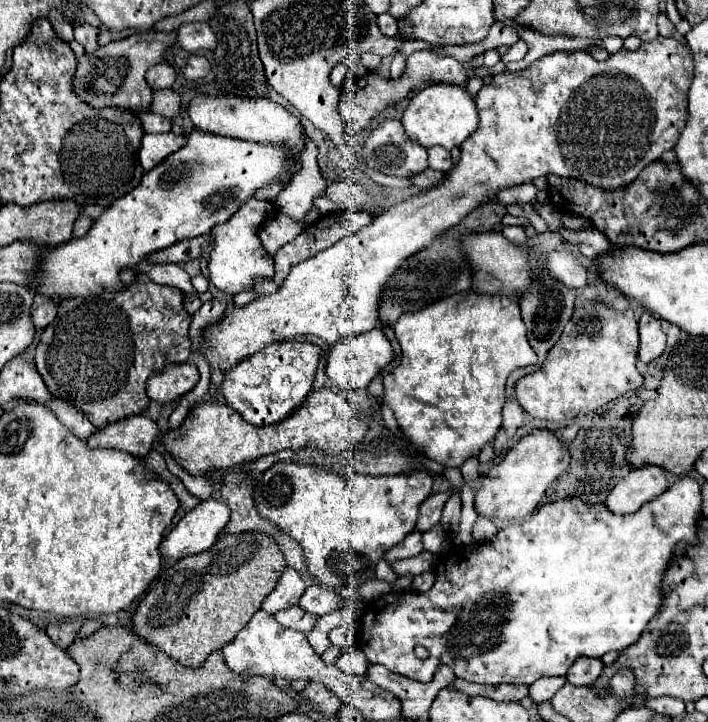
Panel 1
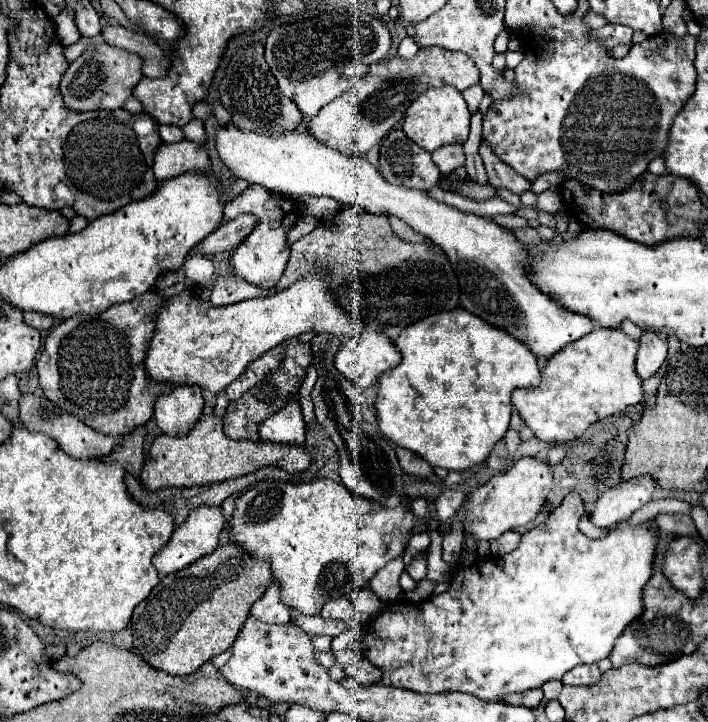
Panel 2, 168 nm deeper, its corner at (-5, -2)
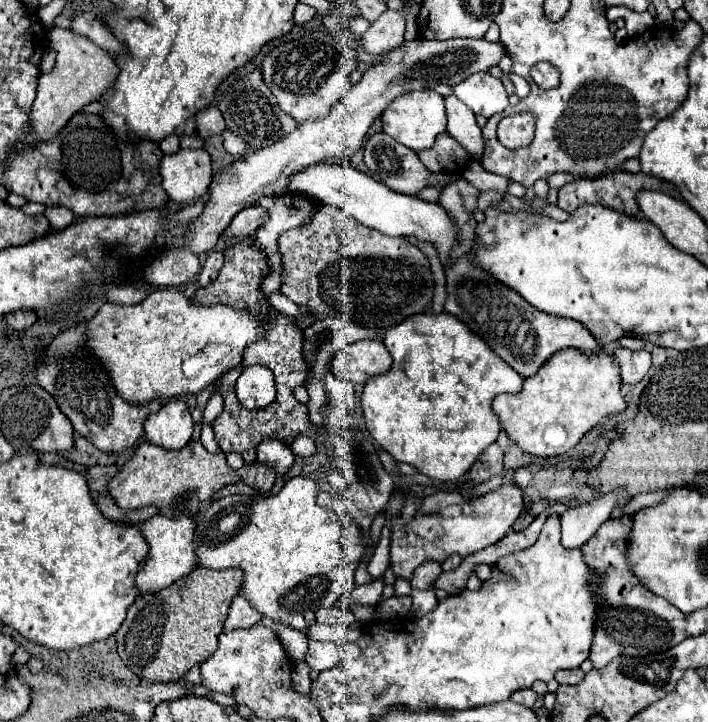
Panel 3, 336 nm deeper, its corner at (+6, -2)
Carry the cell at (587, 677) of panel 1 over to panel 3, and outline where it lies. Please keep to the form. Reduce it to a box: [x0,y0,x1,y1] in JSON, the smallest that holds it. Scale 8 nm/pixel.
[556,668,584,684]

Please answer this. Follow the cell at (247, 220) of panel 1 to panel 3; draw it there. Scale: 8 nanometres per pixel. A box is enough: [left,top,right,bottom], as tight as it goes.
[256,194,320,294]

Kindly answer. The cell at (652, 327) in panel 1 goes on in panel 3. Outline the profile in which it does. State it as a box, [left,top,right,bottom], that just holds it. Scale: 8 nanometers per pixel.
[612,346,652,384]

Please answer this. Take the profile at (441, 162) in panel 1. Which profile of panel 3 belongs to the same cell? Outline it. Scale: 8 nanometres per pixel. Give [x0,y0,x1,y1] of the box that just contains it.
[420,132,470,174]

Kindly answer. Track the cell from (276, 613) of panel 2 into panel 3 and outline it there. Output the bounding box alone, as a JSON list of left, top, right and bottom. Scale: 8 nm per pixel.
[224,594,262,632]

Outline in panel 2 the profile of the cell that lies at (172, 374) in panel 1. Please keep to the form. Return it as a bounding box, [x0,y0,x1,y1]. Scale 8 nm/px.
[155,386,203,434]

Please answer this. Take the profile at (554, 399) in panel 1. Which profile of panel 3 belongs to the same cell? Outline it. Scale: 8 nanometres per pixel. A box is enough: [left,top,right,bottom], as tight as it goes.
[492,348,626,458]

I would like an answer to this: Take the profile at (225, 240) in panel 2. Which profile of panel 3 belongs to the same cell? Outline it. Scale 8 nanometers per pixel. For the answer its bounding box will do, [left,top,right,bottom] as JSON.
[224,204,268,236]

